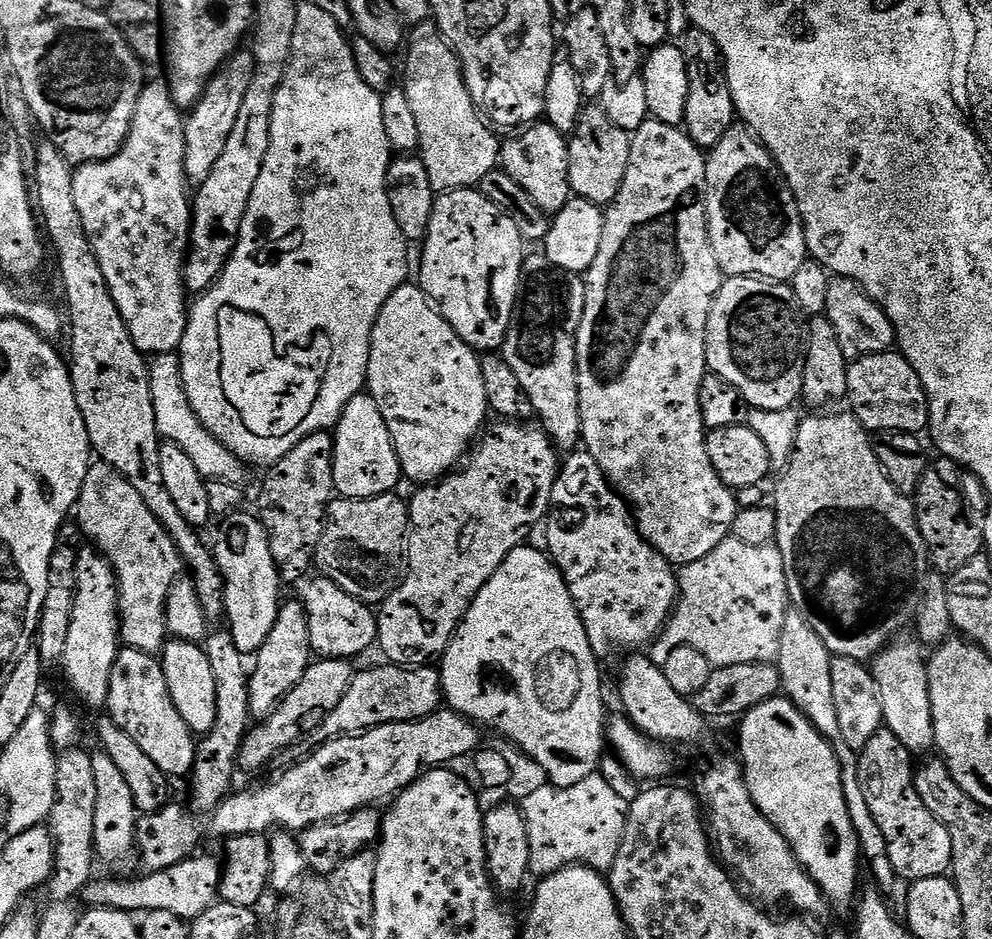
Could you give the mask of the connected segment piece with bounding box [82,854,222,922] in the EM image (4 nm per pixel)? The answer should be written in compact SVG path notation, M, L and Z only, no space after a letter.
M193 854L187 860L178 862L166 870L141 875L141 880L100 880L93 878L83 890L82 900L88 908L113 908L133 914L147 914L154 910L166 910L180 920L197 920L212 904L217 903L220 894L222 864L212 856Z

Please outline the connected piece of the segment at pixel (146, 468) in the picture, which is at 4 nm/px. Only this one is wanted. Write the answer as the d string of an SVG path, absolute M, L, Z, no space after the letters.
M40 142L36 148L34 204L38 209L43 231L50 241L51 251L53 248L60 255L60 280L64 283L64 296L68 299L66 320L70 325L70 336L72 332L70 371L74 398L78 398L78 410L82 410L82 422L86 422L86 434L92 443L93 453L103 463L114 466L114 470L118 470L118 474L122 474L122 478L126 478L126 482L130 482L130 486L138 490L142 502L146 502L146 507L150 509L150 514L154 514L154 518L162 522L162 526L178 546L180 558L198 590L198 598L201 599L202 610L208 620L221 621L224 616L224 575L216 565L213 549L209 545L207 548L200 537L201 533L190 522L186 522L186 518L182 518L174 498L170 498L170 493L166 490L166 478L162 478L160 457L162 437L154 418L154 394L150 394L150 364L145 353L140 352L138 346L134 346L134 338L130 338L130 330L126 330L126 322L122 322L122 314L118 314L118 306L114 306L114 298L110 298L110 286L106 286L102 266L98 266L98 258L94 258L94 250L86 238L86 230L82 230L82 218L78 215L78 205L74 202L73 171L73 165L68 163L54 145Z

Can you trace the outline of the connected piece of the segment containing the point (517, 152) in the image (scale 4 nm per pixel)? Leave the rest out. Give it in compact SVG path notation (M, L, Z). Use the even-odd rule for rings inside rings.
M537 122L525 127L513 140L504 140L500 146L499 167L507 176L514 178L543 212L555 214L573 199L570 186L570 162L568 161L568 140L553 124Z

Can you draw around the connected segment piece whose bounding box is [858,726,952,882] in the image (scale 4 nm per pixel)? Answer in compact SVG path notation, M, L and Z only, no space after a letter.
M882 727L878 730L878 734L874 734L874 738L866 744L858 752L860 758L860 781L862 782L862 790L866 794L866 802L870 805L870 814L874 814L874 822L878 822L878 830L882 830L882 838L886 838L886 852L890 858L890 864L894 866L894 870L901 878L909 882L921 880L922 878L934 878L935 876L943 876L952 867L952 843L950 842L950 830L938 818L934 818L934 814L930 814L930 810L926 810L926 802L922 802L922 798L918 796L916 789L916 773L914 771L913 753L906 750L906 746L902 746L902 742L898 742L898 738L894 738L894 734L887 728Z

